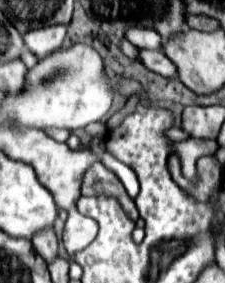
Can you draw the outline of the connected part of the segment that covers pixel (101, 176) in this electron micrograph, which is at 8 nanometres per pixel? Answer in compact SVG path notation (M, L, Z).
M93 164L85 178L83 178L83 186L81 186L81 194L87 196L87 194L105 194L105 196L113 196L121 202L123 210L129 214L129 218L137 220L139 218L139 210L135 206L135 200L127 194L127 190L123 188L121 180L111 172L107 170L103 164Z

